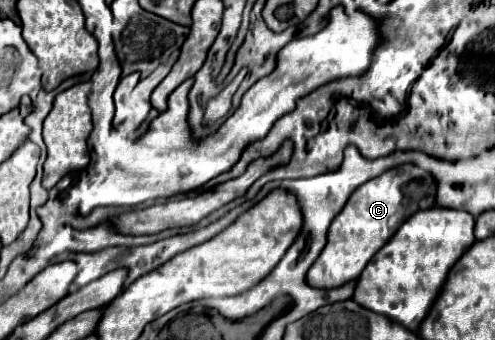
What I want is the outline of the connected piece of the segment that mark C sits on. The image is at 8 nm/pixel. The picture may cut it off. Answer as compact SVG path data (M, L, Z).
M406 163L400 169L388 169L380 177L366 181L350 195L346 207L332 221L328 243L308 271L308 283L318 289L334 289L358 279L376 251L410 215L432 207L436 207L436 181L428 171L412 163Z

